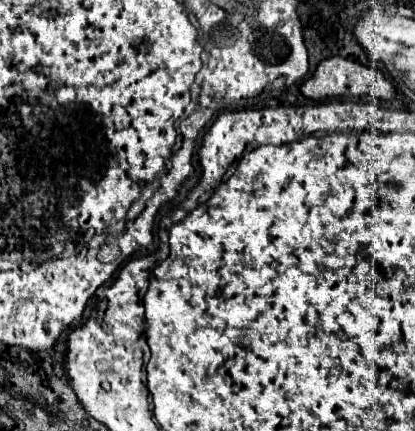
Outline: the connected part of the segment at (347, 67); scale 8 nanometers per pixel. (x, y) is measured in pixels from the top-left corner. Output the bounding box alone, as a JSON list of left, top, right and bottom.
[300,56,396,100]

